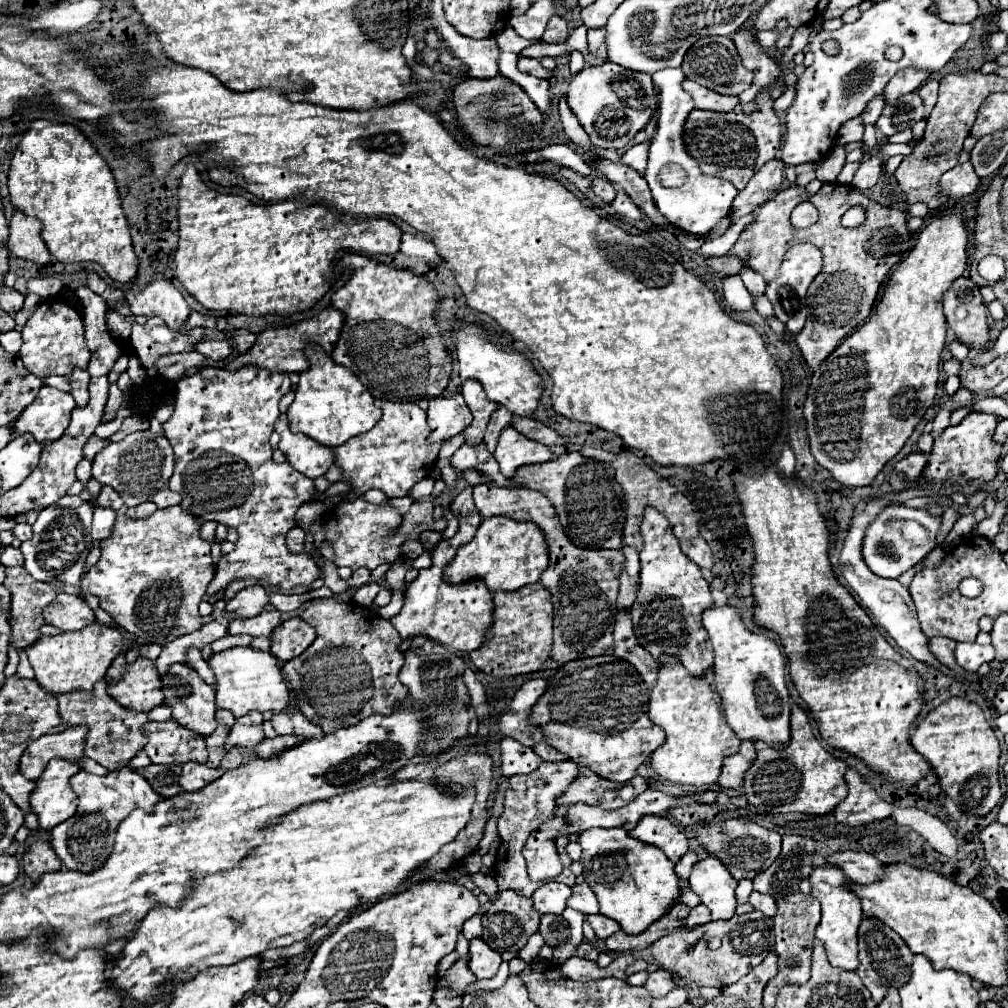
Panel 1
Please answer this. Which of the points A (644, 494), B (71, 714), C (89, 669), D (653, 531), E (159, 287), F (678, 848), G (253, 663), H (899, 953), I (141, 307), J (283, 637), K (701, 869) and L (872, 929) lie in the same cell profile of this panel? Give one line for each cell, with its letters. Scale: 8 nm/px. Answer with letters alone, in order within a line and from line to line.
A
B
C
D
E I
F
G
H L
J
K

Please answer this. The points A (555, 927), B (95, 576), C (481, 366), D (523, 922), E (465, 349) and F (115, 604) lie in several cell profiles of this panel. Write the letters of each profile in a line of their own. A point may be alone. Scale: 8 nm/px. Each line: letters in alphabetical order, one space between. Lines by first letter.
A
B F
C E
D

